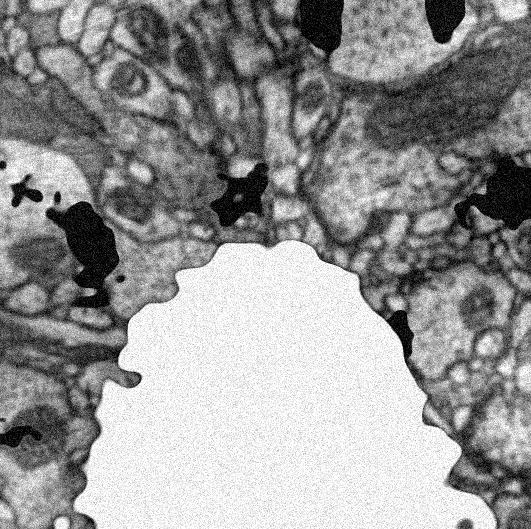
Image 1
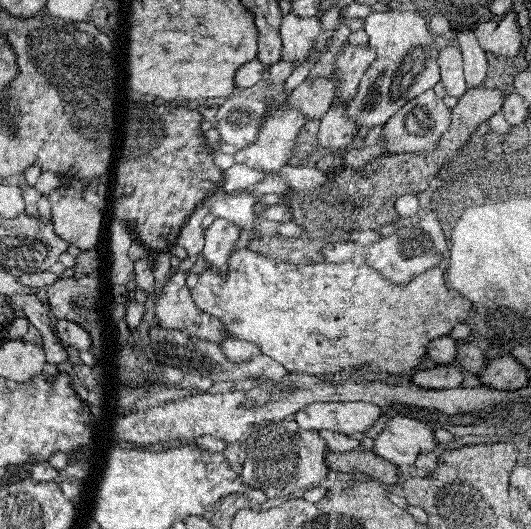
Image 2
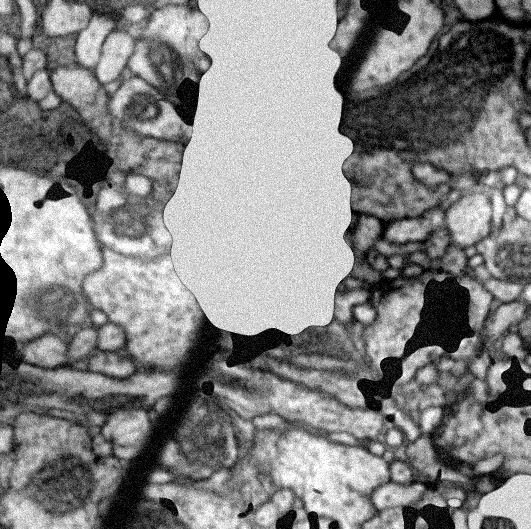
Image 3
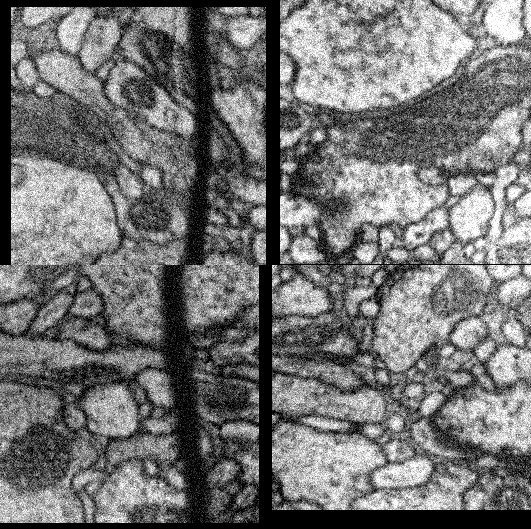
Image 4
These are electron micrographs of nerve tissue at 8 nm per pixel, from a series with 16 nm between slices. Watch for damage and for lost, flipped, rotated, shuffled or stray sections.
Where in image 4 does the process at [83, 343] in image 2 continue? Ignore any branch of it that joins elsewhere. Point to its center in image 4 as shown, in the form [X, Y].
[470, 333]

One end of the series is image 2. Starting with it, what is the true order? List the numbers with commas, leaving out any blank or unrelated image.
2, 1, 3, 4

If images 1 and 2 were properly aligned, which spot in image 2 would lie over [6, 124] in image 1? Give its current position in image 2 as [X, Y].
[528, 182]

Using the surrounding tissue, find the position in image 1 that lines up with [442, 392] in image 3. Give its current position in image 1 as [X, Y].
[471, 392]

